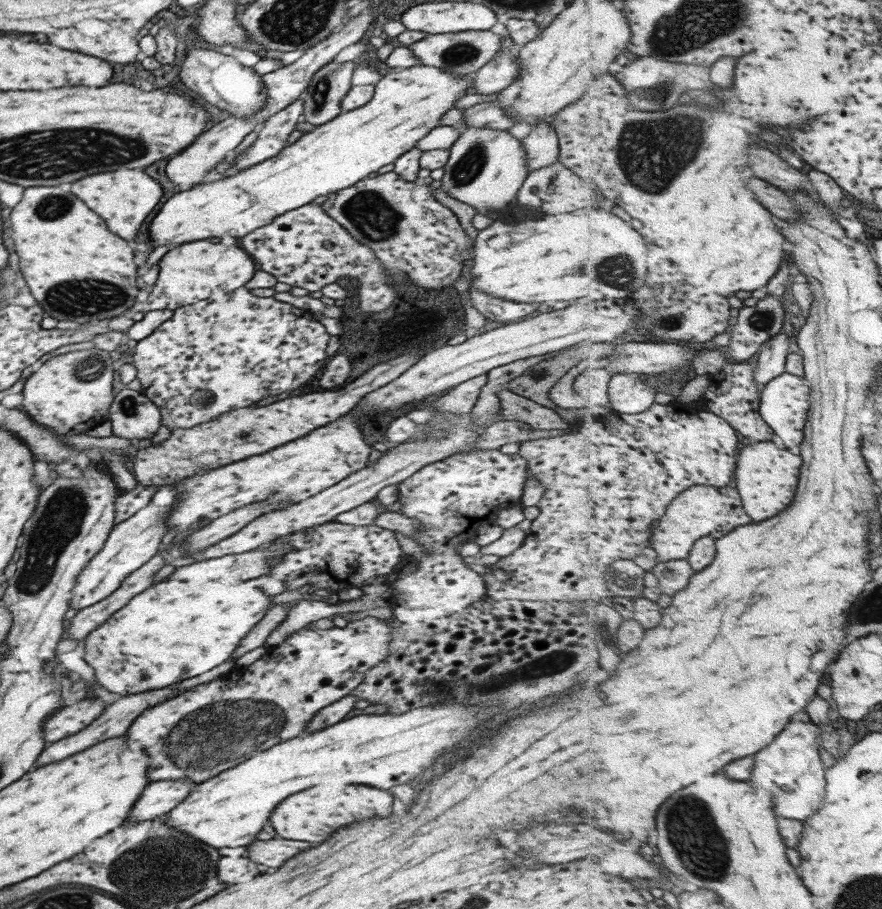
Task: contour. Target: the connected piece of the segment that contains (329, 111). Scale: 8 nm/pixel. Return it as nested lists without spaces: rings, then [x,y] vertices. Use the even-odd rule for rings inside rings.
[[[353,62],[325,63],[313,73],[303,100],[301,120],[317,127],[338,116],[340,100],[351,86]]]

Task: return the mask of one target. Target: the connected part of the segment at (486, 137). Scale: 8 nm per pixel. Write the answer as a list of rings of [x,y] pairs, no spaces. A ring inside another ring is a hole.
[[[467,128],[462,132],[449,148],[449,158],[442,168],[444,173],[439,188],[492,220],[498,218],[503,208],[517,202],[517,190],[528,173],[521,141],[507,131],[491,128]]]

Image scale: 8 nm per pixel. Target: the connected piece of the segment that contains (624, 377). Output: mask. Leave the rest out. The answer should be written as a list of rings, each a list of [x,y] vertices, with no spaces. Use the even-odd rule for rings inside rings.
[[[617,373],[608,388],[611,409],[617,412],[637,414],[655,405],[657,392],[645,384],[637,374]]]

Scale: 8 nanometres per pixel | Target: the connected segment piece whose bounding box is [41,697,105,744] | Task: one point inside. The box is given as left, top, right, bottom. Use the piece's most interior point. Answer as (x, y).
(67, 720)

